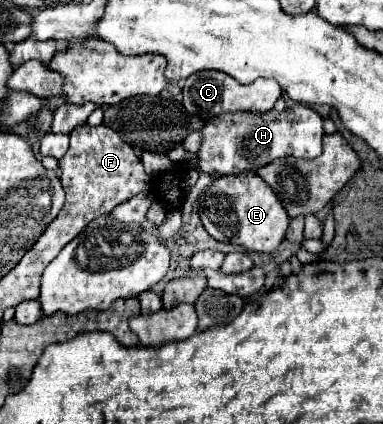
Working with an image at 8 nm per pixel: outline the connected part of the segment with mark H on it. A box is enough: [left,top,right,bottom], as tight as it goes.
[198,103,322,175]

